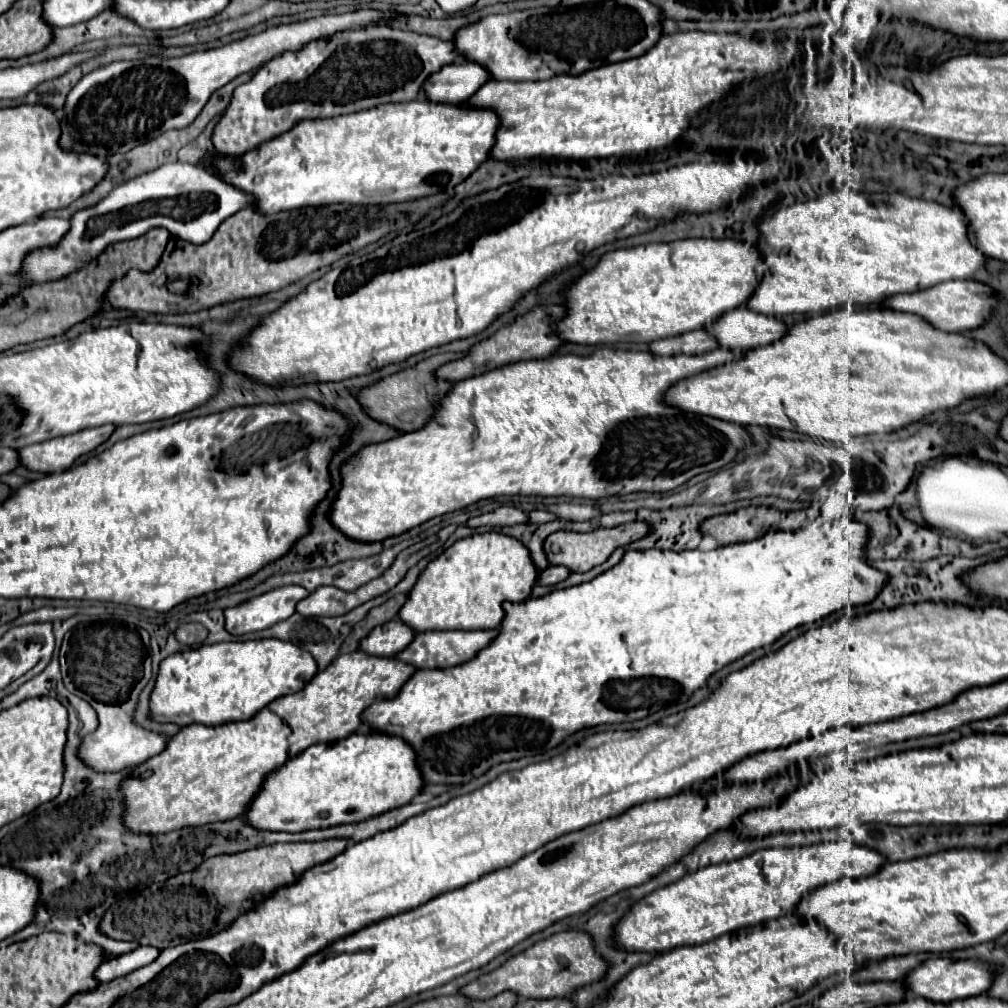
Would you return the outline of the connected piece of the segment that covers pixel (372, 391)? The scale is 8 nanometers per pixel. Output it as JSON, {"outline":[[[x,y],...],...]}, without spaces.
{"outline":[[[439,353],[439,355],[433,355],[421,363],[417,363],[415,367],[407,367],[399,373],[393,373],[393,375],[387,375],[383,377],[381,381],[361,389],[357,393],[357,401],[359,405],[363,407],[363,411],[379,421],[379,423],[385,423],[389,427],[393,427],[395,431],[401,431],[401,433],[407,433],[407,431],[415,431],[415,429],[421,429],[427,419],[431,417],[433,413],[433,407],[437,405],[437,401],[451,389],[451,381],[441,381],[441,379],[435,379],[433,377],[433,371],[437,367],[441,367],[443,363],[449,363],[453,359],[459,359],[461,353]]]}

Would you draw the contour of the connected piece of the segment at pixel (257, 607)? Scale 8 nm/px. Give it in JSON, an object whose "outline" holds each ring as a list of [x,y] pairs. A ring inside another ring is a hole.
{"outline":[[[285,585],[255,595],[249,601],[225,609],[225,629],[231,635],[269,629],[275,623],[289,619],[295,613],[297,601],[303,597],[307,597],[307,589],[299,585]]]}

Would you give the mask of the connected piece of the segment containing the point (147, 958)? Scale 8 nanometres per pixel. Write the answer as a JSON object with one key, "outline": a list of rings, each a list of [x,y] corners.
{"outline":[[[139,947],[131,953],[125,953],[121,957],[115,957],[107,963],[103,963],[101,967],[97,967],[95,971],[95,979],[99,979],[99,983],[107,983],[111,979],[117,979],[117,977],[123,977],[143,965],[149,965],[151,961],[155,961],[159,955],[159,949],[155,947]]]}

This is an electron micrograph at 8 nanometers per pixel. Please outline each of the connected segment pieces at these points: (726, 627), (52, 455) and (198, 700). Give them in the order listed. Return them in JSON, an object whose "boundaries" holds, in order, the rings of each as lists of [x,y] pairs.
{"boundaries":[[[[847,521],[841,527],[803,527],[799,531],[775,531],[767,533],[761,539],[749,541],[749,543],[735,543],[735,545],[723,545],[715,551],[627,551],[619,565],[613,569],[601,573],[597,579],[575,585],[569,589],[555,589],[545,597],[529,599],[523,603],[505,603],[505,619],[501,623],[499,635],[487,645],[487,649],[479,651],[471,661],[449,667],[449,669],[419,669],[399,691],[397,697],[379,701],[371,705],[363,713],[363,721],[389,735],[399,735],[407,743],[413,745],[417,753],[419,769],[427,783],[449,783],[449,785],[463,785],[469,783],[471,777],[483,775],[489,767],[499,765],[503,761],[521,759],[527,755],[543,753],[543,749],[553,749],[561,745],[569,735],[587,729],[597,727],[605,723],[627,723],[643,719],[667,705],[683,703],[687,701],[695,689],[701,689],[711,673],[723,669],[725,665],[741,659],[743,655],[751,653],[753,649],[767,647],[775,643],[783,633],[787,633],[793,627],[799,627],[803,623],[813,623],[821,617],[827,617],[833,611],[839,611],[843,607],[857,607],[871,603],[879,591],[883,589],[887,581],[887,573],[879,573],[871,565],[865,563],[865,545],[869,539],[869,527],[861,521]]],[[[103,425],[99,429],[83,429],[83,433],[73,433],[71,437],[55,437],[39,445],[23,447],[17,451],[19,465],[39,473],[57,473],[69,469],[77,457],[107,441],[113,429],[113,425]]],[[[253,639],[201,645],[199,649],[187,649],[161,661],[159,677],[151,695],[151,717],[159,723],[177,723],[181,727],[191,723],[223,725],[229,721],[243,721],[257,715],[271,701],[301,691],[317,673],[317,661],[313,655],[291,641],[281,639]]]]}

